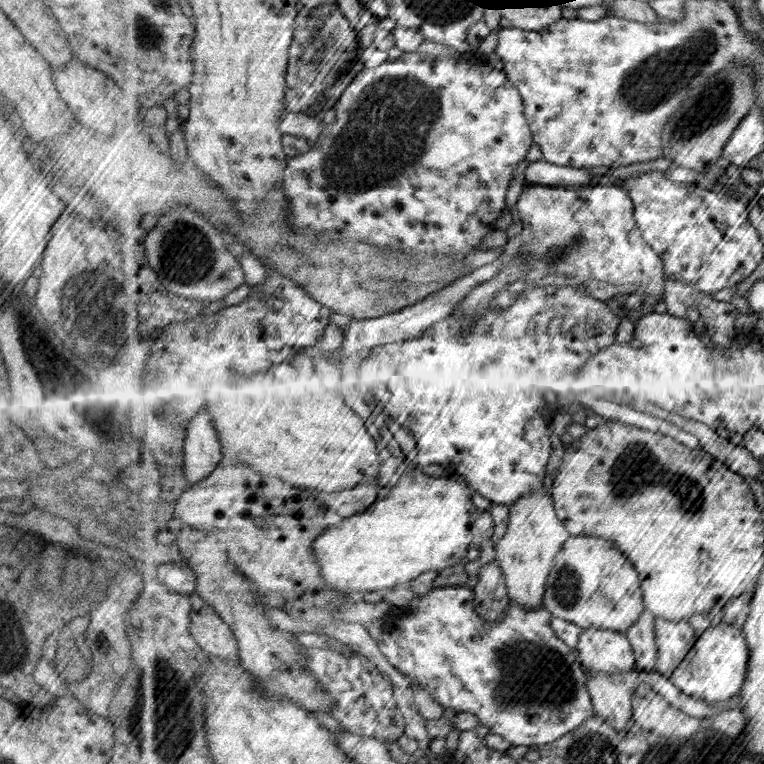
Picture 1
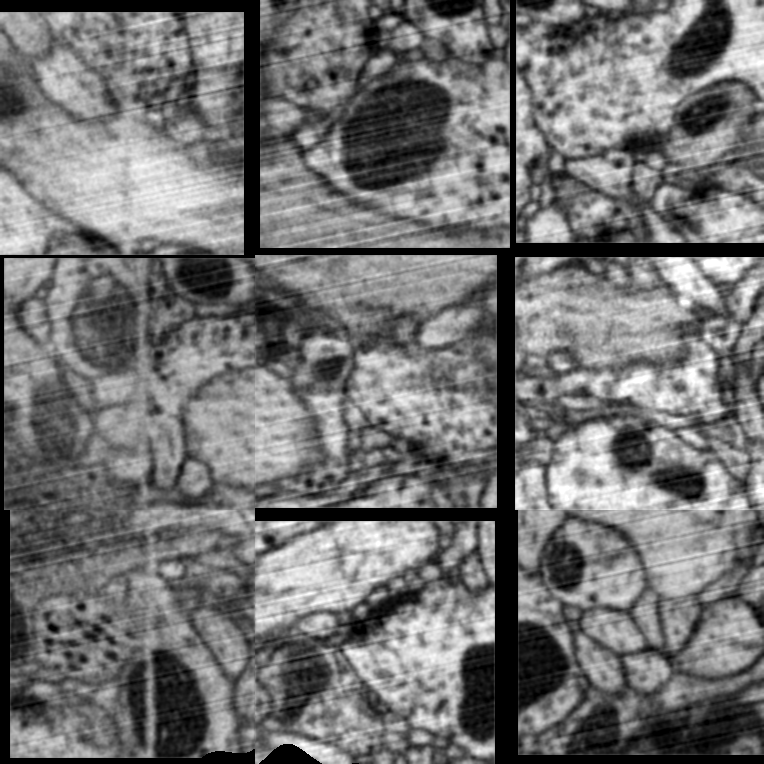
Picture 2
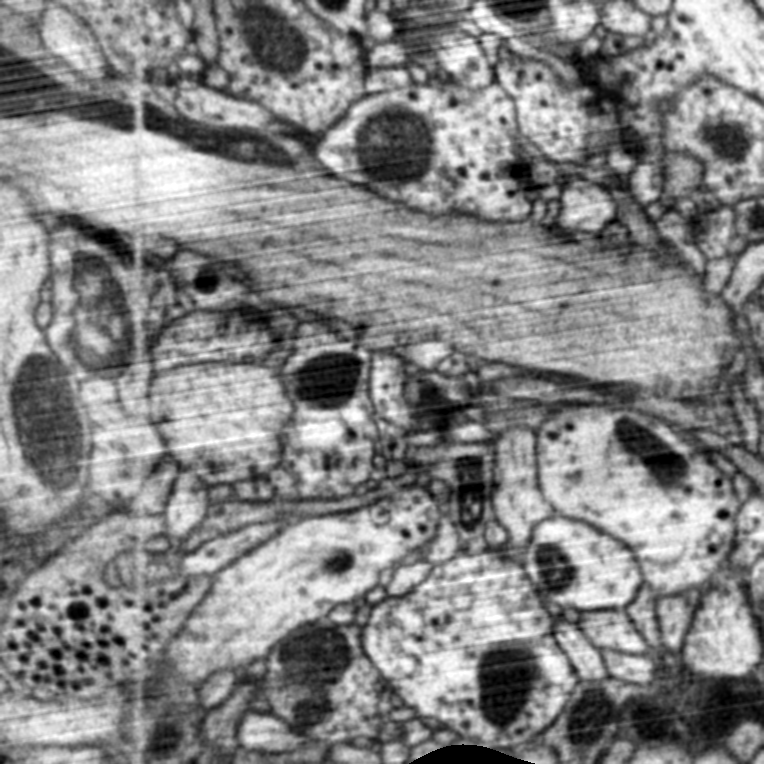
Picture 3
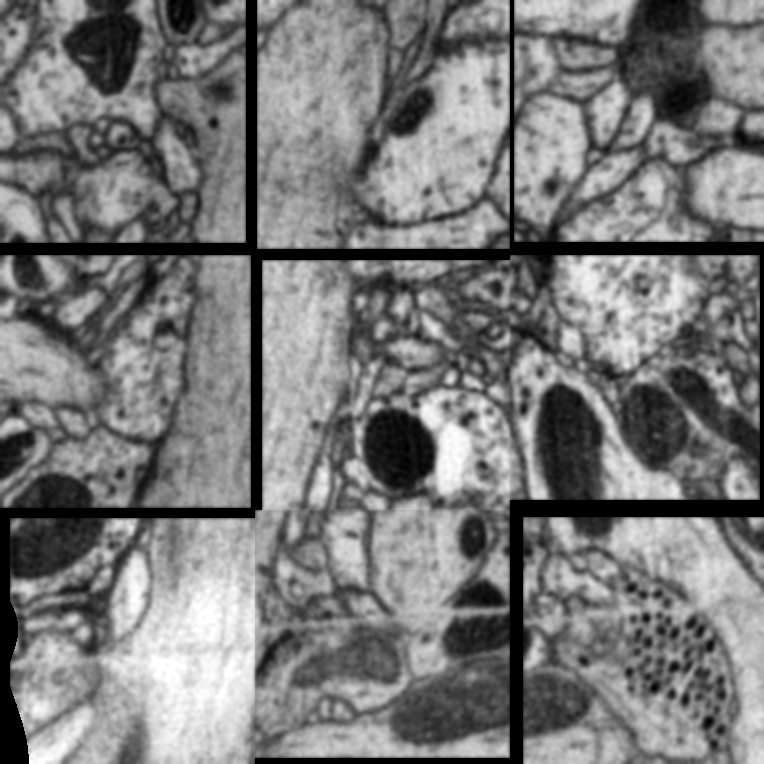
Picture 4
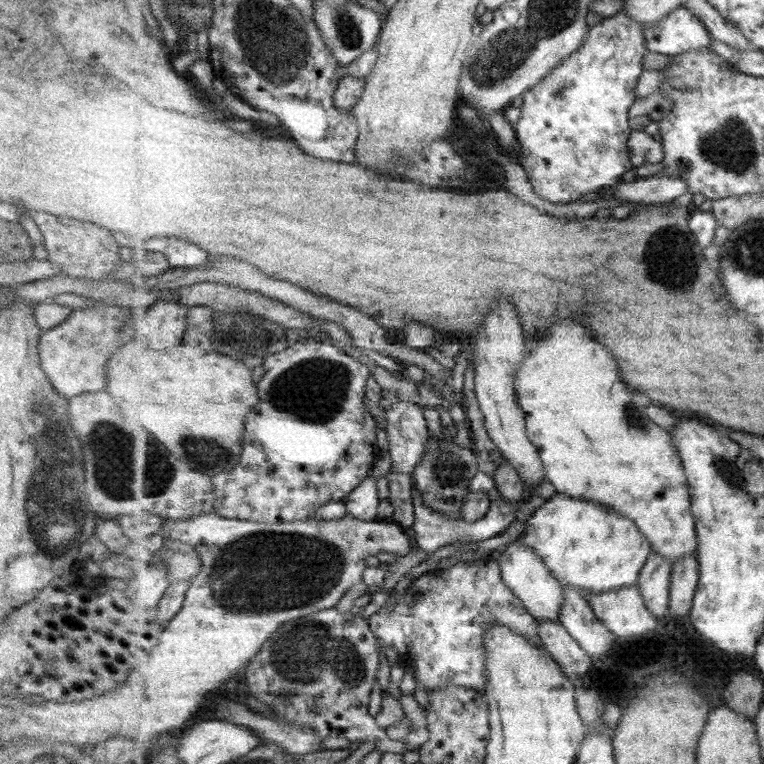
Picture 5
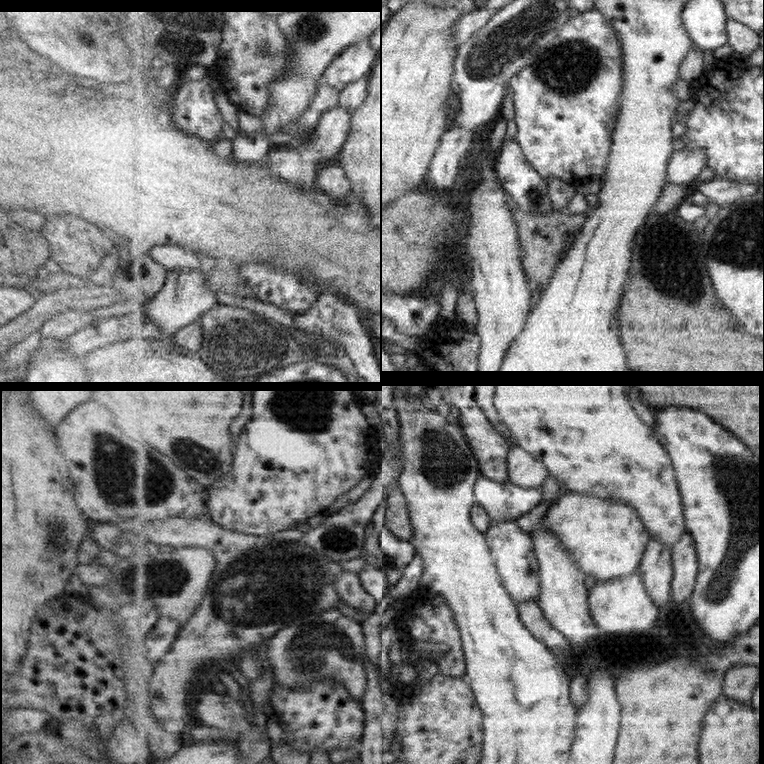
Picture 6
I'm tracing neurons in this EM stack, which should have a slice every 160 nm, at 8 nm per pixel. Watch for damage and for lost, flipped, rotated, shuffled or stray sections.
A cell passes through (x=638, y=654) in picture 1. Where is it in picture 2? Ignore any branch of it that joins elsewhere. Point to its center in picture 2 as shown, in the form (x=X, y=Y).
(x=647, y=613)

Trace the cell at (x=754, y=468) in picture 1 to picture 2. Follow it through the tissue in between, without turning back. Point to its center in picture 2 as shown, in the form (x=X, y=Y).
(x=739, y=462)

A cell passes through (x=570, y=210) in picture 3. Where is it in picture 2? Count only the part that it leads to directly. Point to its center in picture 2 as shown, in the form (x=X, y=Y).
(x=549, y=233)

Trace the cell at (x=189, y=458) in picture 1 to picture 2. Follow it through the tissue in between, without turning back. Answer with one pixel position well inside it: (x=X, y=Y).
(x=196, y=481)

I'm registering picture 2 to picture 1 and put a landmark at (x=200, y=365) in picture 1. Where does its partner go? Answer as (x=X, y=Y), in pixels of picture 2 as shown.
(x=211, y=366)

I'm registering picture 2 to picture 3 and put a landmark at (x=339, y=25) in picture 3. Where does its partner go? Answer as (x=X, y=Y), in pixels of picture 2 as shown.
(x=344, y=18)

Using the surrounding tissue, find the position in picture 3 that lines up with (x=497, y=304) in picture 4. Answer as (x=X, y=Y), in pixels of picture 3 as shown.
(x=456, y=497)

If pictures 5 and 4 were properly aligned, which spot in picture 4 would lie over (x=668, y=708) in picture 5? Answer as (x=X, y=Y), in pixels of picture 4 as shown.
(x=688, y=57)

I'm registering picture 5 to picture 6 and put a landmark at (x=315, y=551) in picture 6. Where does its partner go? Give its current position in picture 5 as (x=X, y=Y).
(x=314, y=543)

